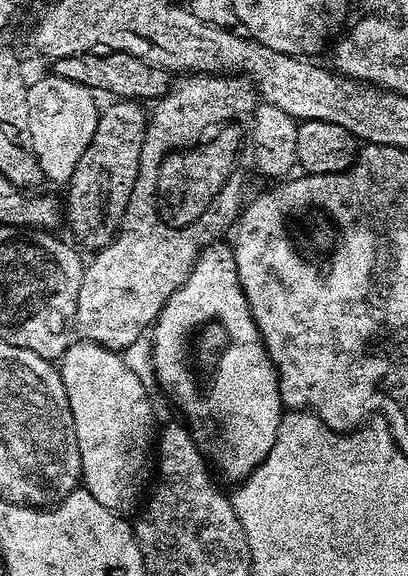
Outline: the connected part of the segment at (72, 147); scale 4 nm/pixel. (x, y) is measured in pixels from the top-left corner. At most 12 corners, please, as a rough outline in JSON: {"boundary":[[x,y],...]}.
{"boundary":[[56,73],[29,84],[43,176],[70,182],[100,114],[95,92]]}

